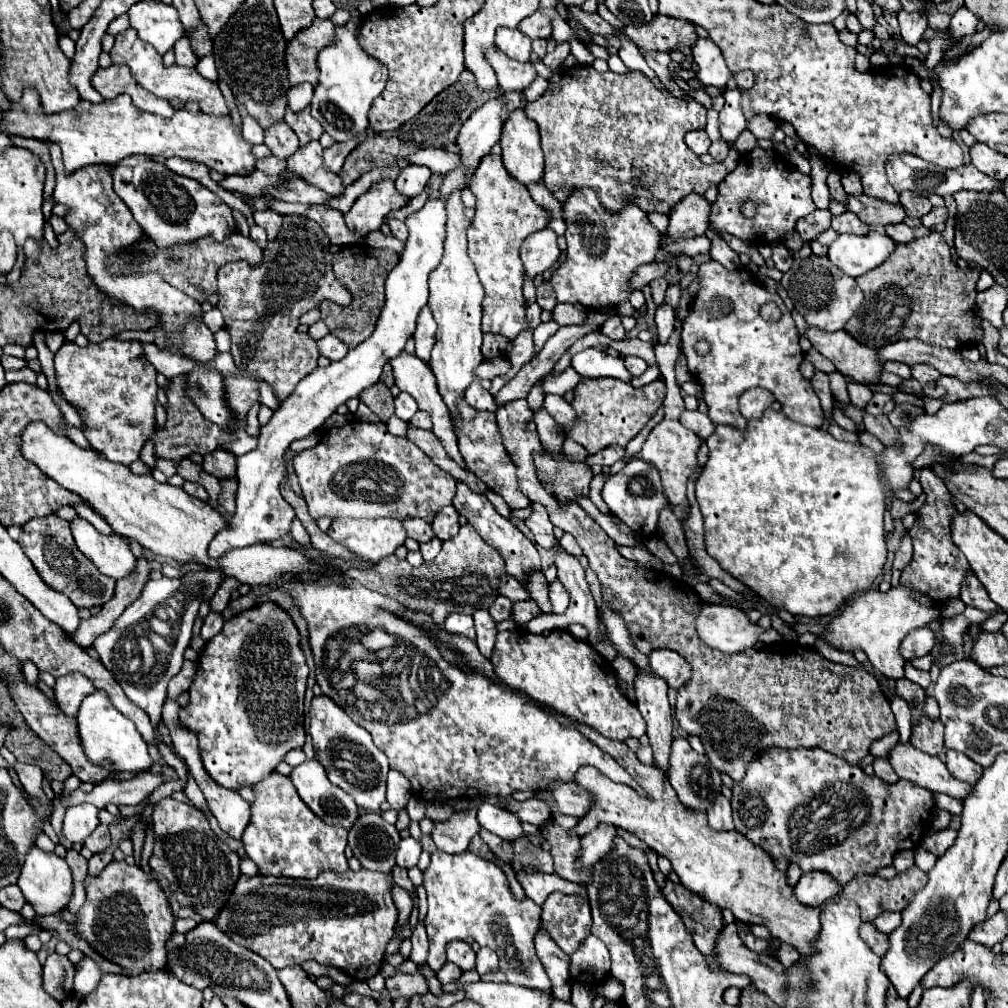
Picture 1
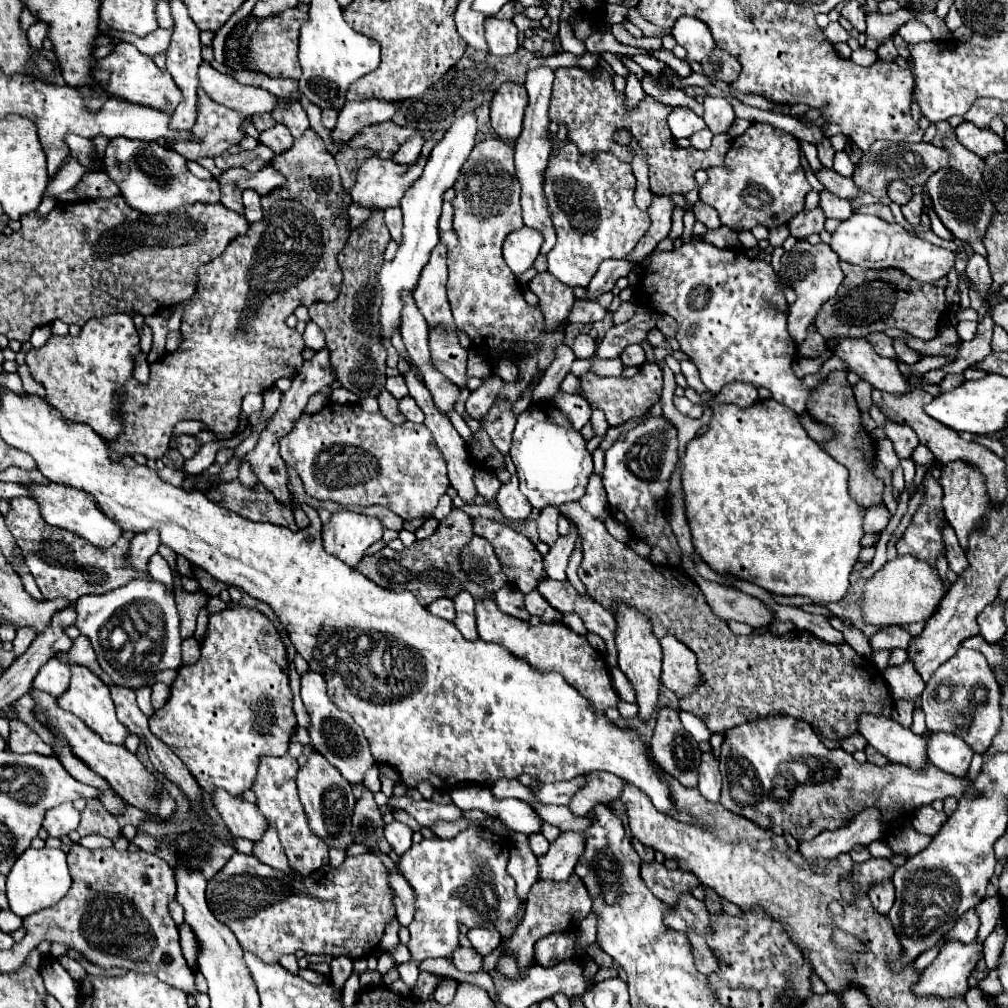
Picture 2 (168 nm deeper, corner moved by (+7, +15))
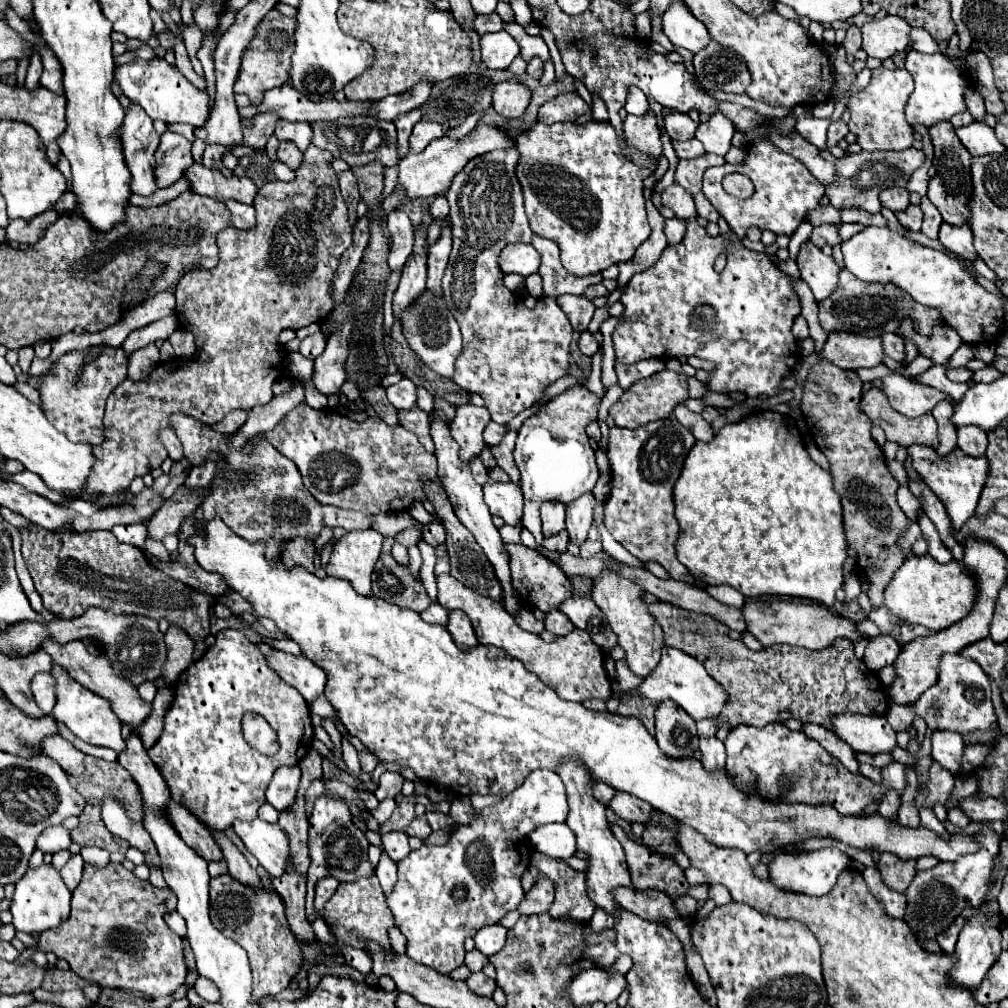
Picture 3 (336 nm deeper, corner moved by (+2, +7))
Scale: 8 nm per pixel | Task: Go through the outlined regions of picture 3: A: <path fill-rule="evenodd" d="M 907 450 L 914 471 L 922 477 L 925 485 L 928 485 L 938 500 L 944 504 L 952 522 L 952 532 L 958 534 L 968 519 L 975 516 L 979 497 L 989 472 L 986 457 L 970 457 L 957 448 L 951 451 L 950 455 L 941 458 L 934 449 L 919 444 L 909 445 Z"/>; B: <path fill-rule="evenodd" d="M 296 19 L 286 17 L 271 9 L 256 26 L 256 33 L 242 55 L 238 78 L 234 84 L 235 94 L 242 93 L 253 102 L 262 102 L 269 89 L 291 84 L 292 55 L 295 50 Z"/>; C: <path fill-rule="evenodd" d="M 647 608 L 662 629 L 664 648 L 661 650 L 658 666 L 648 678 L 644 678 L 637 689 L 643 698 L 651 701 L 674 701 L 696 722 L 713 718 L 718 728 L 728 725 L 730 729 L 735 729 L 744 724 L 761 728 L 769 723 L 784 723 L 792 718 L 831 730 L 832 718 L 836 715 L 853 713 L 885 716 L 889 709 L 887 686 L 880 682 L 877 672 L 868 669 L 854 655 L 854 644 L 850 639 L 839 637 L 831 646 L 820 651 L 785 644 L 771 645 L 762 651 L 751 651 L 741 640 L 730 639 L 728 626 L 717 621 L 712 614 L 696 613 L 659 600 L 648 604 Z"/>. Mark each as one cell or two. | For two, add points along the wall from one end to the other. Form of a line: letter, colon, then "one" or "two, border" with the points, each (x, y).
A: one
B: one
C: two, border (664, 646), (680, 648), (693, 656), (723, 688), (727, 696), (719, 713), (713, 718)

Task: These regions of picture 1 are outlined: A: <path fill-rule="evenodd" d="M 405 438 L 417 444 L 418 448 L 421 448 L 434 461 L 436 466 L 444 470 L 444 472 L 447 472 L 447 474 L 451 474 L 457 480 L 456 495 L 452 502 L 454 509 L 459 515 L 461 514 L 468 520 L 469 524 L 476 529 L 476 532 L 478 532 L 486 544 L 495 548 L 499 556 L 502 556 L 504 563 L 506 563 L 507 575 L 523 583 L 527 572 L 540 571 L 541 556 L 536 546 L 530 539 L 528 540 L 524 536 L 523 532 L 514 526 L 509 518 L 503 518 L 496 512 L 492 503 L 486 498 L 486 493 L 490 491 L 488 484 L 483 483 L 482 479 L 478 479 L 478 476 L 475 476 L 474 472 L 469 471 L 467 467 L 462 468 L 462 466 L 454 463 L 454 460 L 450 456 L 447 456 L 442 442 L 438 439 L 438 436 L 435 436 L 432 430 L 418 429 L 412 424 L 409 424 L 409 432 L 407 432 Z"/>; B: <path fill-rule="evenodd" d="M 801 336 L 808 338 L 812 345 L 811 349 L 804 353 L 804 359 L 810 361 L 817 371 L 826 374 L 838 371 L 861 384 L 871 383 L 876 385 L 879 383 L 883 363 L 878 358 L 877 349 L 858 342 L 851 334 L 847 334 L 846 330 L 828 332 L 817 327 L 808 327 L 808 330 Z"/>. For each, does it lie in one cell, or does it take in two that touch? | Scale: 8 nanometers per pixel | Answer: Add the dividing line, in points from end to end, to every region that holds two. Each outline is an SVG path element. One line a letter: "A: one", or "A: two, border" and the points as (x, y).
A: two, border (457, 481), (463, 481), (477, 493), (485, 495)
B: two, border (812, 346), (824, 355), (838, 370)

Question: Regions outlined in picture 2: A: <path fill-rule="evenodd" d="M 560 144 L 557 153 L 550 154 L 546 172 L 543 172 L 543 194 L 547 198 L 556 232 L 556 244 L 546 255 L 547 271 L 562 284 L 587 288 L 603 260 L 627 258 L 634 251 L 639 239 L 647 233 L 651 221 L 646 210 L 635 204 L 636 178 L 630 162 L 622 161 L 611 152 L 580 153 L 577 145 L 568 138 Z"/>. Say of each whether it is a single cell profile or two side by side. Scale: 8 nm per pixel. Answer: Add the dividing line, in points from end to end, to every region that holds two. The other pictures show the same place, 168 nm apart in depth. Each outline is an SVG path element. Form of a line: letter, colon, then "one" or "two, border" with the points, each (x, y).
A: one

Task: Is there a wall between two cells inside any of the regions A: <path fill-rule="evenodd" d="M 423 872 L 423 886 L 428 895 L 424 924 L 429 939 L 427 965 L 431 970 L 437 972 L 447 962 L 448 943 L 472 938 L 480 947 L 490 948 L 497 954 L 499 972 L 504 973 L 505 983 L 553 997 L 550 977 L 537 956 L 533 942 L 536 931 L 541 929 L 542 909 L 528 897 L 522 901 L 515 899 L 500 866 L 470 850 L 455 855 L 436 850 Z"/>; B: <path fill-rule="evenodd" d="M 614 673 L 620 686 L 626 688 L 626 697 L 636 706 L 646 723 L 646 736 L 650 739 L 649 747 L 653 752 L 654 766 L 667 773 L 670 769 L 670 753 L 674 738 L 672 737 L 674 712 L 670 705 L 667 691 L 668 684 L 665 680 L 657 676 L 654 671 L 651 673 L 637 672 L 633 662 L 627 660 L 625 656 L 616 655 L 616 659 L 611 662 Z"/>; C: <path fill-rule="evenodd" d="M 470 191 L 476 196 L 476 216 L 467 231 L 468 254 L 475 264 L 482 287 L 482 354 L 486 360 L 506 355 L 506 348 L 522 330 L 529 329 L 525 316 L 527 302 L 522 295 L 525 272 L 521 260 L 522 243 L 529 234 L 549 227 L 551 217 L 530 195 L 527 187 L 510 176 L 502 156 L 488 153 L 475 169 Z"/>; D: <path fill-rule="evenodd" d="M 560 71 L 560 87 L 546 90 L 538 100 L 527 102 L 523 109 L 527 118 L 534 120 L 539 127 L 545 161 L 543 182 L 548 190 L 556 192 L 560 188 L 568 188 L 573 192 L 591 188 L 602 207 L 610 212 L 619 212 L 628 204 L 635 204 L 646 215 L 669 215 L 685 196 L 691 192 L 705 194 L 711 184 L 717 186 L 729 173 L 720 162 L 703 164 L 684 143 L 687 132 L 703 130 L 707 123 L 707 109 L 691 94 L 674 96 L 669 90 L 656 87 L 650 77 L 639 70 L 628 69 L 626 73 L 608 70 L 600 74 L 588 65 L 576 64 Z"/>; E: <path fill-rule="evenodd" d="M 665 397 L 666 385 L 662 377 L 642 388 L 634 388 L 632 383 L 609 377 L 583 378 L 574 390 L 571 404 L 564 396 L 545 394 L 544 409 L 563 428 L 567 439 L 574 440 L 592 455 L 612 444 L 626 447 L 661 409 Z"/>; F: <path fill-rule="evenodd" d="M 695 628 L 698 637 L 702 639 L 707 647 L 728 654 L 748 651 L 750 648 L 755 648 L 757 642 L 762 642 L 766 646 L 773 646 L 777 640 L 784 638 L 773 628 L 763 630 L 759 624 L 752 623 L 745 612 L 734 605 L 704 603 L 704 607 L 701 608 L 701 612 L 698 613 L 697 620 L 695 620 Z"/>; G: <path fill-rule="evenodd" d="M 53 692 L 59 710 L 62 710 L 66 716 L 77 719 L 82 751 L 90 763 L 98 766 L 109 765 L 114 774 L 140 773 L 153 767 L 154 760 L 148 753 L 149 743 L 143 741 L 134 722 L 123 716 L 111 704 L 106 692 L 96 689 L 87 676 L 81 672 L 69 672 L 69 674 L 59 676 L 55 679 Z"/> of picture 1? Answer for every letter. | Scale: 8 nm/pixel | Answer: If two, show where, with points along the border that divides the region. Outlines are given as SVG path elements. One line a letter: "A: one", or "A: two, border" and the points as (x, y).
A: one
B: two, border (637, 672), (633, 681), (635, 702)
C: two, border (483, 333), (498, 333), (512, 339)
D: one
E: two, border (571, 404), (575, 415), (566, 431)
F: one
G: two, border (96, 689), (79, 705), (77, 718)

